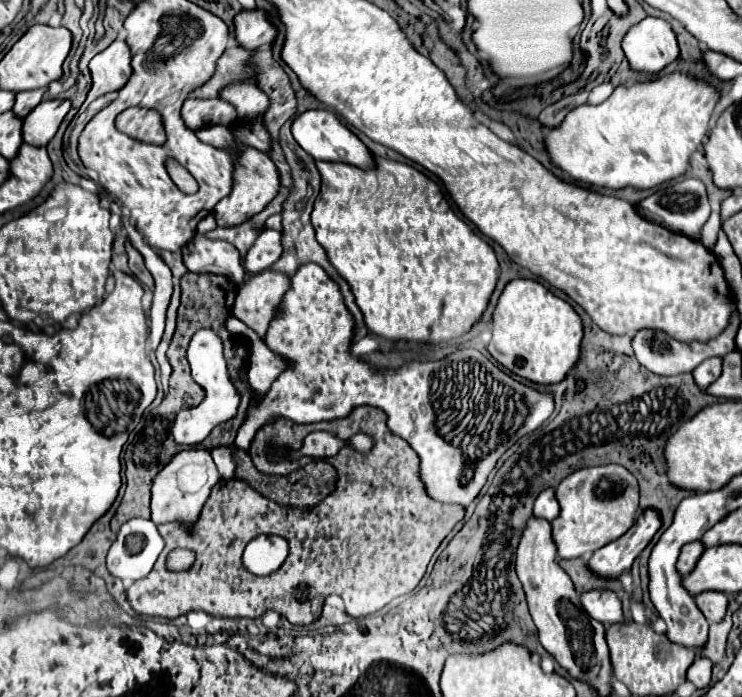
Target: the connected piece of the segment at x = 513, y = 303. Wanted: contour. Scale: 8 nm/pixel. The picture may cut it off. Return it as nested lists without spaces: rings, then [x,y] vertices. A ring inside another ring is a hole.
[[[527,278],[511,280],[493,310],[493,338],[487,346],[489,354],[513,374],[537,384],[555,384],[565,378],[579,358],[583,326],[569,302],[549,292],[543,284]]]

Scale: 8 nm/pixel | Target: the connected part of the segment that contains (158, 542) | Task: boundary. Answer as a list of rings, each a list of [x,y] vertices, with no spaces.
[[[131,518],[127,520],[119,534],[117,534],[117,540],[113,542],[113,546],[109,548],[109,554],[107,554],[107,570],[121,578],[125,582],[125,586],[145,578],[151,570],[153,570],[153,564],[157,560],[157,556],[161,554],[165,542],[157,530],[157,524],[151,522],[151,520],[145,520],[145,518]]]

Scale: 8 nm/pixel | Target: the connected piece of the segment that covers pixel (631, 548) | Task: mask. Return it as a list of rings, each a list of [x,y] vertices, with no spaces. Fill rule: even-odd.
[[[645,510],[621,538],[599,548],[599,552],[587,560],[589,572],[601,578],[621,578],[659,528],[659,514],[655,510]]]

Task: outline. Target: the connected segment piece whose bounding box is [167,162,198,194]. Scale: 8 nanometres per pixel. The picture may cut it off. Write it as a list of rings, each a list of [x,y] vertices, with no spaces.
[[[167,162],[167,171],[182,192],[192,194],[192,189],[198,189],[196,180],[179,162]]]

